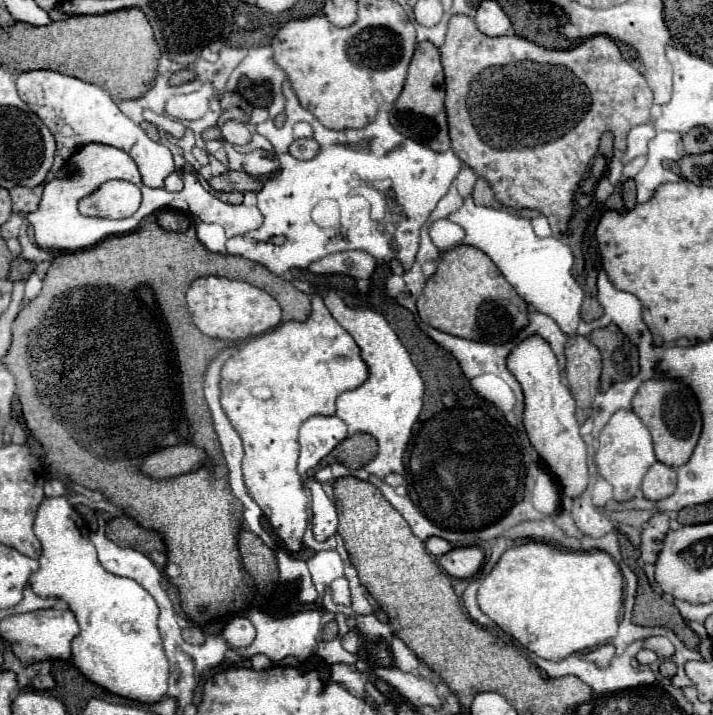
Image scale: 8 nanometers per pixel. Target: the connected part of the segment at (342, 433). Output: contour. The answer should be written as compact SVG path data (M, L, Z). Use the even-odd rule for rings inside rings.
M325 415L309 417L301 425L301 433L299 433L299 447L301 447L299 471L301 471L301 475L305 477L307 471L311 469L309 465L303 465L303 461L309 463L309 457L303 451L315 451L315 447L329 447L327 453L331 453L333 441L337 445L345 437L347 437L347 425L339 417L335 417L335 415L331 415L331 417L325 417ZM303 431L309 431L309 433L303 433Z

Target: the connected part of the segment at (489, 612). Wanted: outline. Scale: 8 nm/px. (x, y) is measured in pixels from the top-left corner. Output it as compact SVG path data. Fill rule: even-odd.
M527 541L507 549L497 565L481 579L477 601L481 611L495 621L505 633L515 637L523 647L535 655L561 661L583 649L603 645L617 635L619 609L623 605L625 579L615 567L615 561L599 549L591 551L567 551L543 541Z

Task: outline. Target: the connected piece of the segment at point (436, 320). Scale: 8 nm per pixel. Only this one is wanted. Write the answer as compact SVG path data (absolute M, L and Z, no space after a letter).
M457 245L441 253L435 275L427 279L423 295L417 299L417 311L421 321L439 331L445 331L449 335L457 335L463 339L477 339L487 343L511 341L517 335L517 331L521 331L527 325L527 303L505 281L497 265L483 251L471 245Z

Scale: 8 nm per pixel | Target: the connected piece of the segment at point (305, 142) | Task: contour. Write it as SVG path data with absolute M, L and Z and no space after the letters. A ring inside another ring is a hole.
M297 139L289 147L289 153L295 159L313 159L317 155L317 151L319 151L319 145L315 139Z

